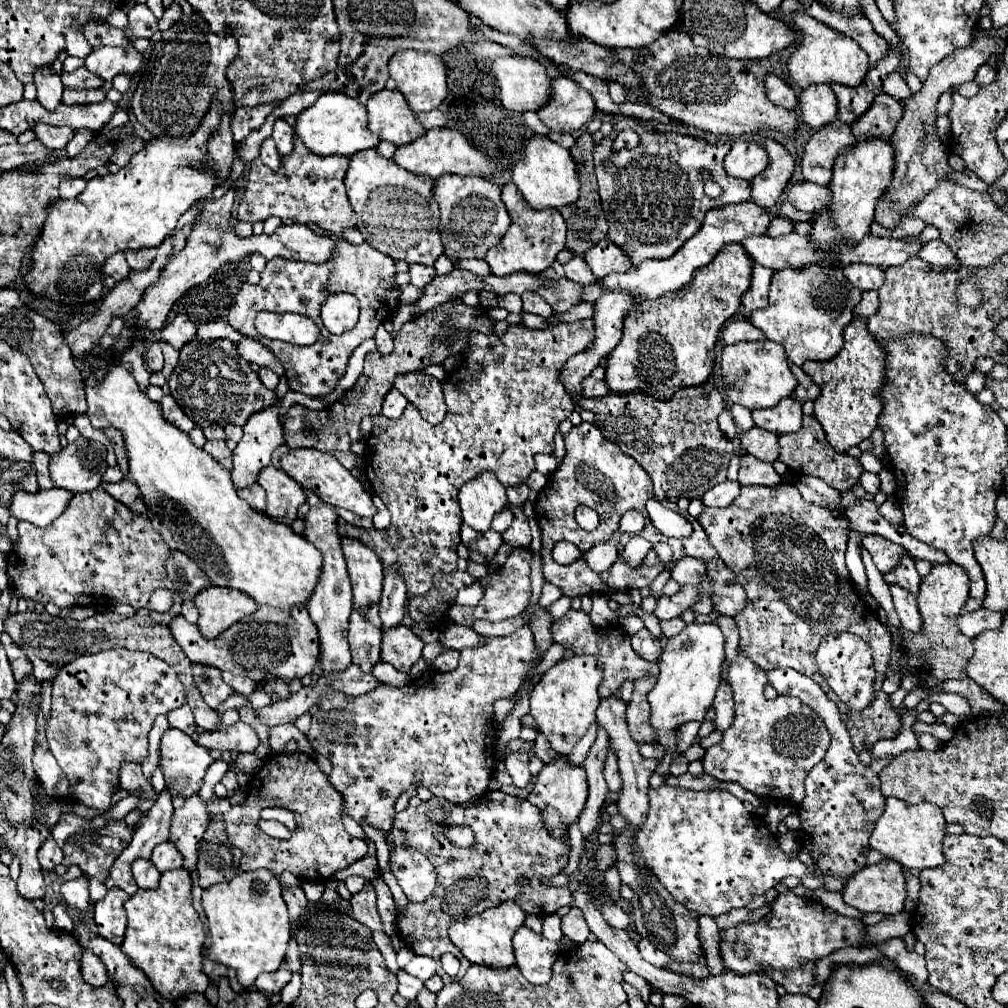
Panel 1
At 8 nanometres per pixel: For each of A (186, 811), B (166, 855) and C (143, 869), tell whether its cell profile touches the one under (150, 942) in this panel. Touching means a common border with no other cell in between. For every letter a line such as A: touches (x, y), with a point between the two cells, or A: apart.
A: touches (185, 870)
B: touches (171, 870)
C: touches (153, 888)

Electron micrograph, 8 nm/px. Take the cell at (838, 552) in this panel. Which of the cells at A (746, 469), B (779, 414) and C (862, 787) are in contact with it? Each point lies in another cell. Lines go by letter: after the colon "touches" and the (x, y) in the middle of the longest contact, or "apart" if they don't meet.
A: touches (762, 485)
B: apart
C: touches (827, 695)

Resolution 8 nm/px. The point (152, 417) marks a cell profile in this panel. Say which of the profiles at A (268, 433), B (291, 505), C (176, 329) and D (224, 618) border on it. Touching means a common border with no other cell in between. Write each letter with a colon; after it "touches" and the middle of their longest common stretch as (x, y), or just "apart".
A: touches (232, 481)
B: touches (276, 520)
C: apart
D: touches (238, 590)

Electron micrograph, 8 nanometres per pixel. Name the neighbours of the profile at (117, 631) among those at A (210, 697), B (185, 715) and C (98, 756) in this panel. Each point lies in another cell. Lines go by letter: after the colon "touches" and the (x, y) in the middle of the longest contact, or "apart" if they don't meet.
A: touches (199, 690)
B: touches (192, 714)
C: touches (132, 650)

